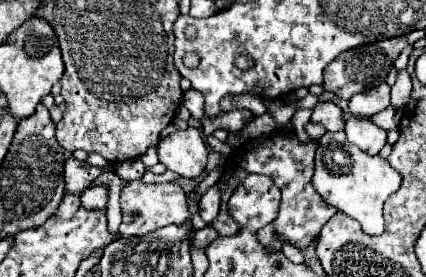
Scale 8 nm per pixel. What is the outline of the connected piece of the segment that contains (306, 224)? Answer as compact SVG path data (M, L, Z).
M276 129L272 133L264 133L264 135L256 137L256 139L246 141L242 147L236 149L236 153L228 155L224 173L222 173L222 177L218 181L218 189L222 193L222 207L220 207L218 217L210 223L218 231L218 235L226 237L226 235L234 235L238 231L238 225L234 223L234 219L230 217L228 207L226 207L228 199L236 191L236 187L244 181L244 177L248 177L252 173L262 173L262 175L272 177L272 181L278 185L278 189L282 191L282 201L280 201L278 217L270 225L266 225L264 229L258 231L258 241L270 253L282 251L282 245L286 241L290 245L294 245L296 249L308 247L318 237L322 225L338 211L338 209L330 207L328 203L324 203L324 199L312 187L316 147L318 147L318 141L300 143L296 133Z

